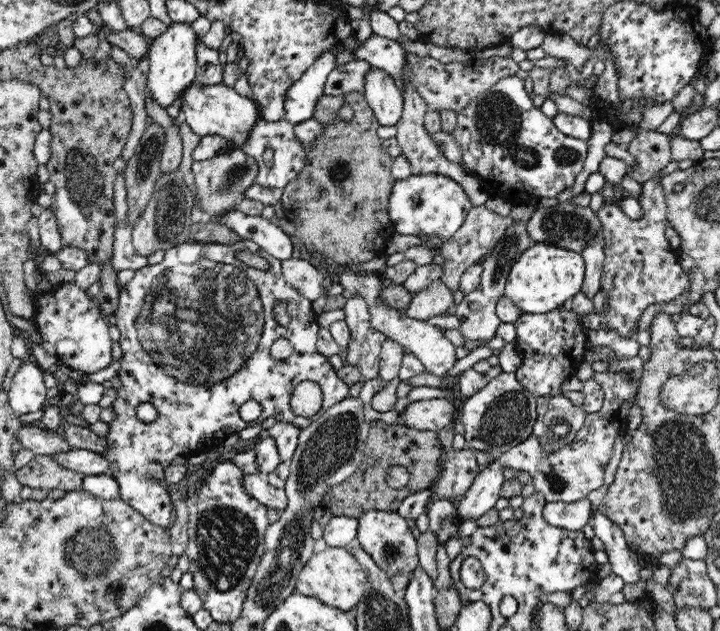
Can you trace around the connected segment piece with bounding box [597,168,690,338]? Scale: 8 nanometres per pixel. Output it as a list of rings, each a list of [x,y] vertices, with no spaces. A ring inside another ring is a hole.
[[[660,168],[646,182],[642,182],[642,192],[637,198],[643,210],[640,220],[632,220],[621,207],[606,203],[598,212],[601,230],[605,240],[605,259],[602,271],[601,287],[607,290],[609,309],[605,312],[608,329],[618,330],[620,336],[630,337],[630,330],[636,326],[640,314],[660,302],[670,302],[676,296],[690,288],[688,276],[680,267],[677,251],[673,251],[664,235],[666,226],[671,226],[667,217],[667,204]]]

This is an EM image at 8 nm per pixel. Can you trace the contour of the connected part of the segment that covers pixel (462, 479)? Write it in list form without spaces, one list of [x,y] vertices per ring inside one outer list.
[[[443,446],[440,451],[439,474],[433,478],[433,482],[428,488],[431,495],[424,504],[424,511],[428,514],[436,500],[448,499],[453,504],[450,518],[454,518],[456,523],[460,523],[462,519],[457,514],[457,506],[477,478],[480,468],[472,449],[454,449],[453,446],[450,448]]]

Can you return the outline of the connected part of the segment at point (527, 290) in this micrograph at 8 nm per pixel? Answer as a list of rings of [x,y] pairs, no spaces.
[[[538,241],[512,264],[504,294],[520,307],[523,313],[544,314],[556,310],[558,306],[569,304],[572,296],[580,292],[585,274],[585,262],[580,252],[566,250],[561,246]]]

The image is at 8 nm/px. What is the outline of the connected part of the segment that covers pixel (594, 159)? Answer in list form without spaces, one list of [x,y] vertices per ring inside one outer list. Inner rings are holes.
[[[600,119],[592,120],[590,125],[592,125],[592,134],[590,134],[590,138],[586,140],[588,147],[586,160],[584,160],[582,170],[577,176],[576,182],[573,184],[574,188],[572,188],[572,190],[566,190],[564,194],[560,194],[558,197],[562,202],[566,202],[574,196],[585,192],[584,184],[586,184],[588,174],[596,172],[602,158],[606,156],[606,153],[604,153],[604,146],[611,142],[610,137],[614,130],[608,123],[606,123],[606,121]]]

